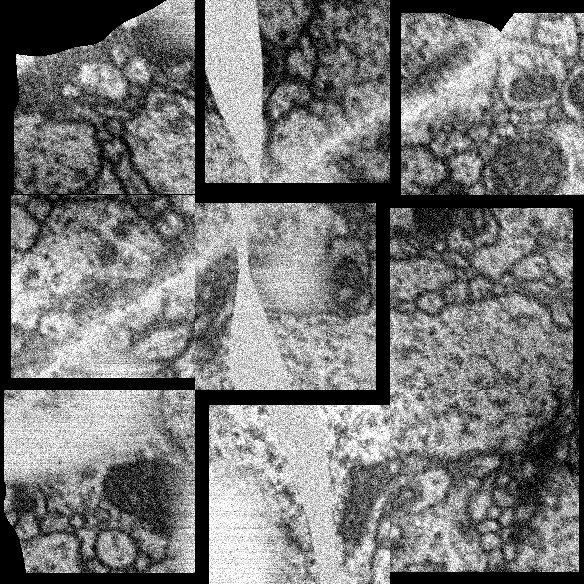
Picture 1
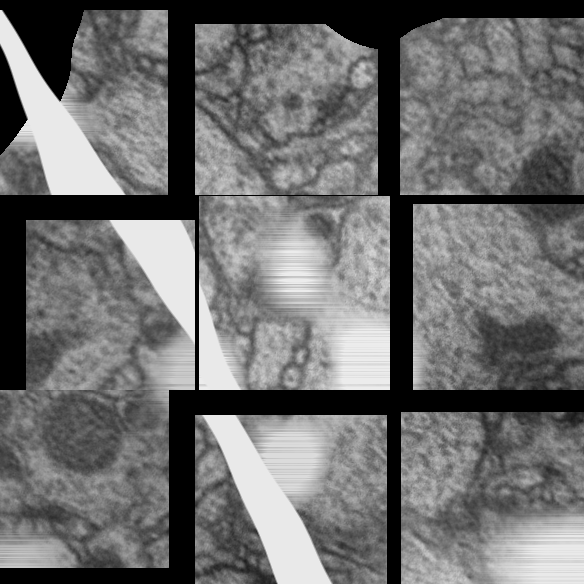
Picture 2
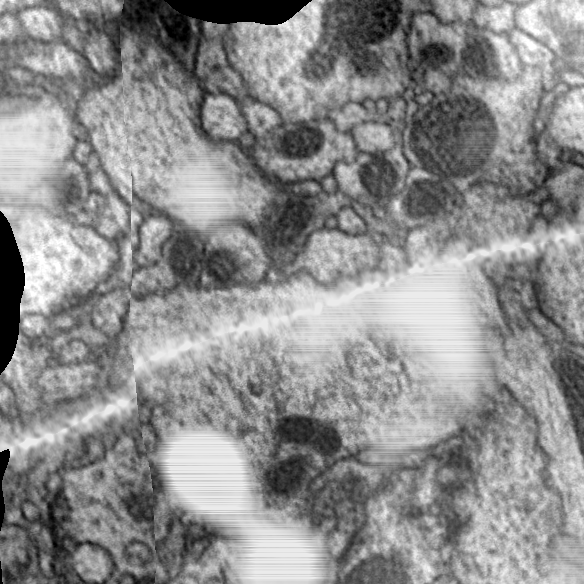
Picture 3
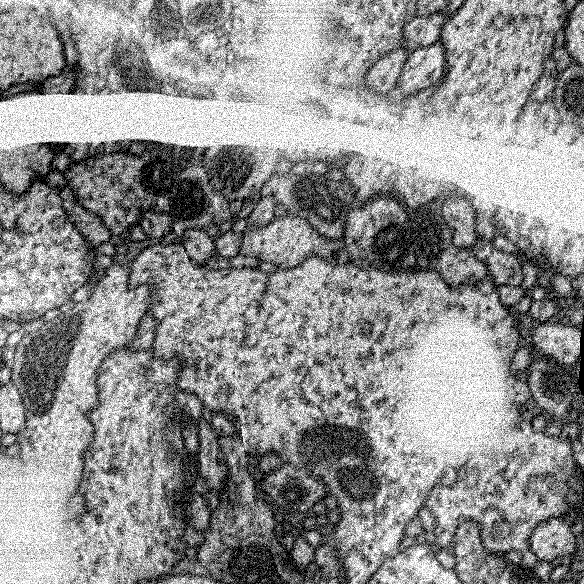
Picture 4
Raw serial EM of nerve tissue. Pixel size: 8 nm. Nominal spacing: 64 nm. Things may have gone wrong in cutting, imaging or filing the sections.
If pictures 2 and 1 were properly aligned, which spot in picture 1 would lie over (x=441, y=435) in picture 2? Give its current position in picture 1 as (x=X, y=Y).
(x=458, y=413)

